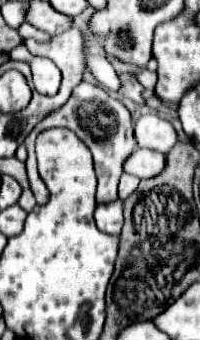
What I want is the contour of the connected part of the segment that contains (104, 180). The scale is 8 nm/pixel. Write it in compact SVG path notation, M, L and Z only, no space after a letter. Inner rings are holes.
M83 81L73 89L69 101L61 109L49 113L41 123L35 125L35 129L25 139L25 147L27 147L27 153L29 153L25 165L27 165L31 191L33 191L39 205L43 205L47 201L47 187L41 181L39 173L35 171L35 137L37 137L37 133L41 133L43 129L49 129L49 127L71 129L91 149L97 176L96 202L101 203L101 201L117 199L117 183L119 183L119 177L123 173L123 161L137 147L137 141L133 137L133 119L131 119L127 107L121 101L107 95L101 87Z

